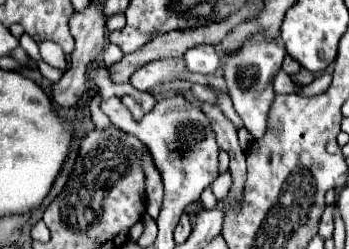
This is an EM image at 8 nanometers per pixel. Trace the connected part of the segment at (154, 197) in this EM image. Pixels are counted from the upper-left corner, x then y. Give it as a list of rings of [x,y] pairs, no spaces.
[[[145,161],[145,177],[147,177],[147,213],[157,219],[163,203],[163,183],[159,171],[151,161]]]

